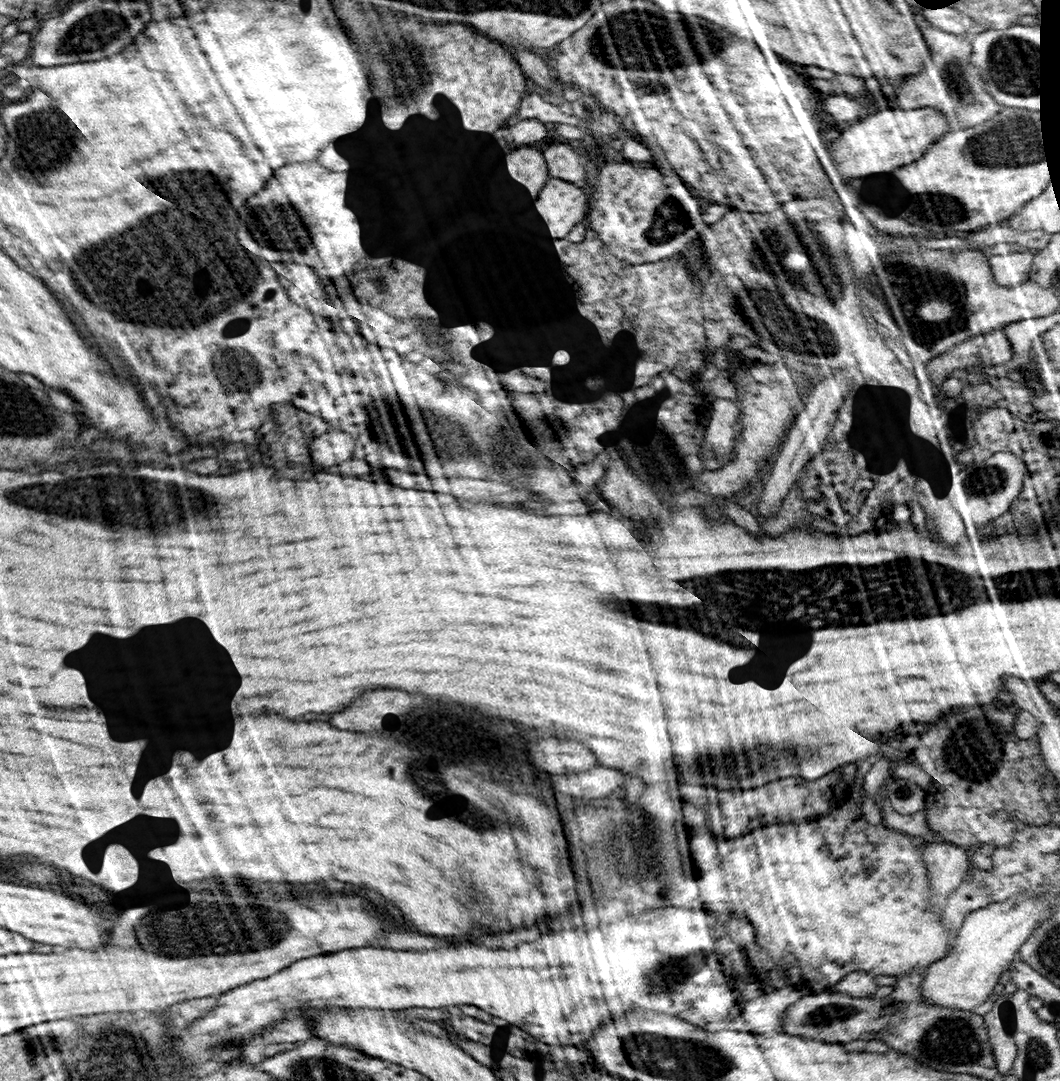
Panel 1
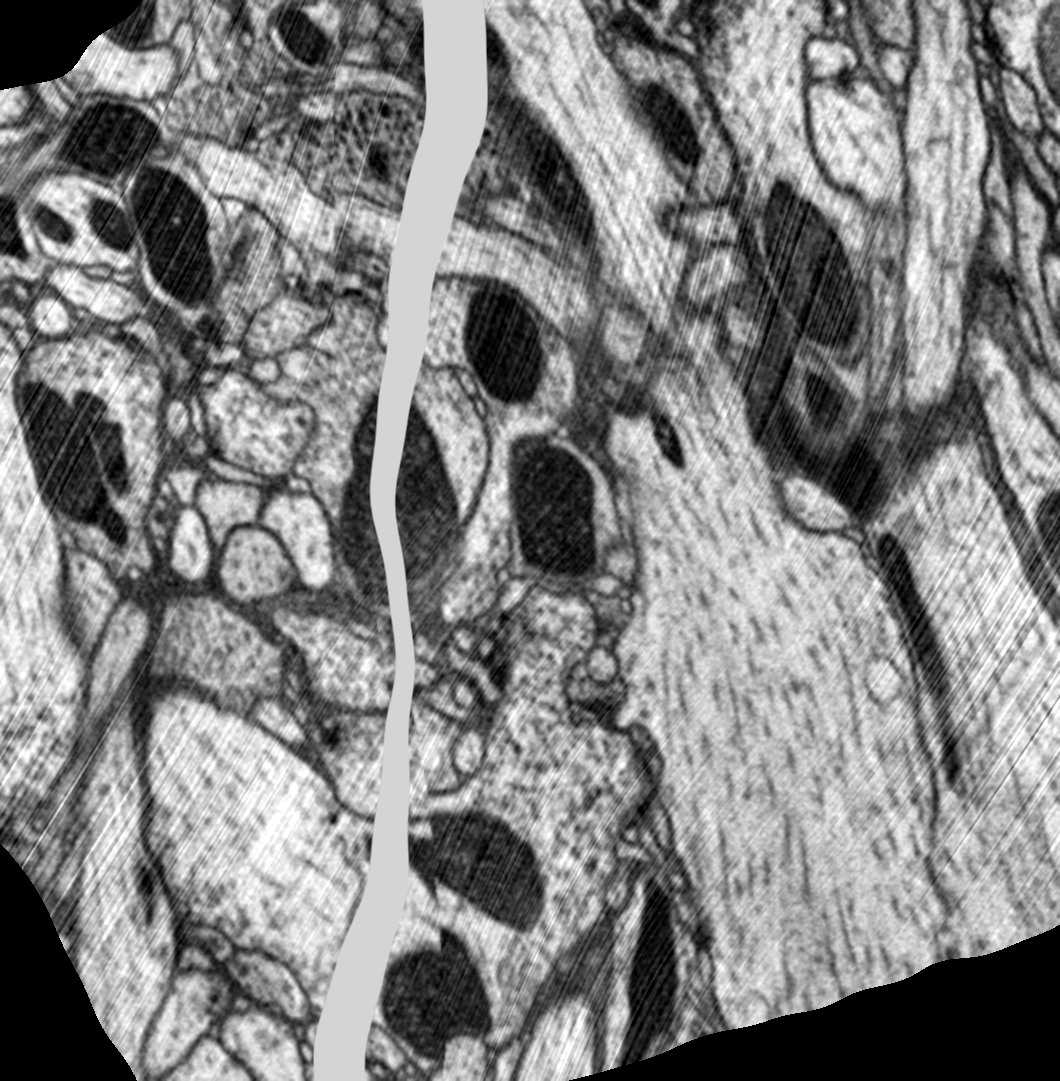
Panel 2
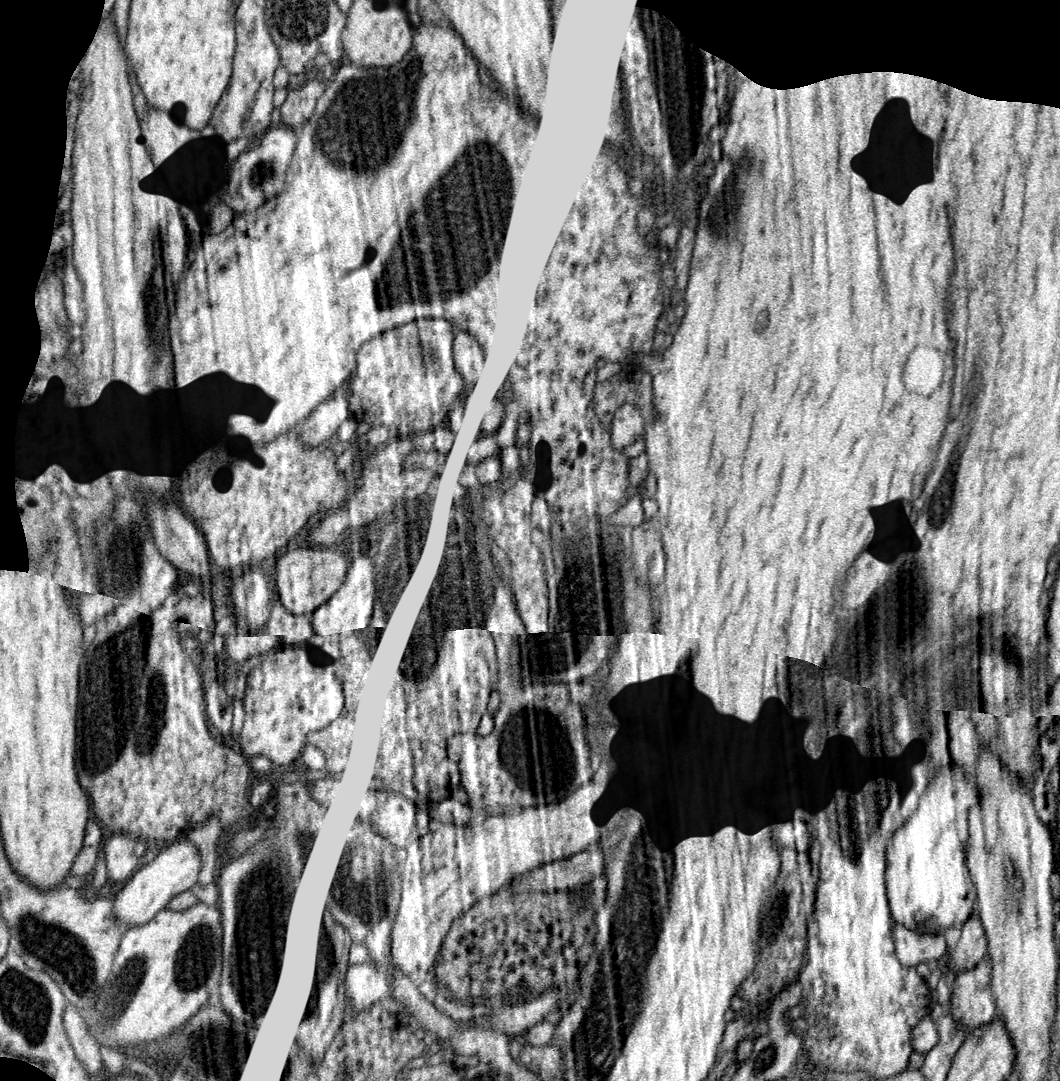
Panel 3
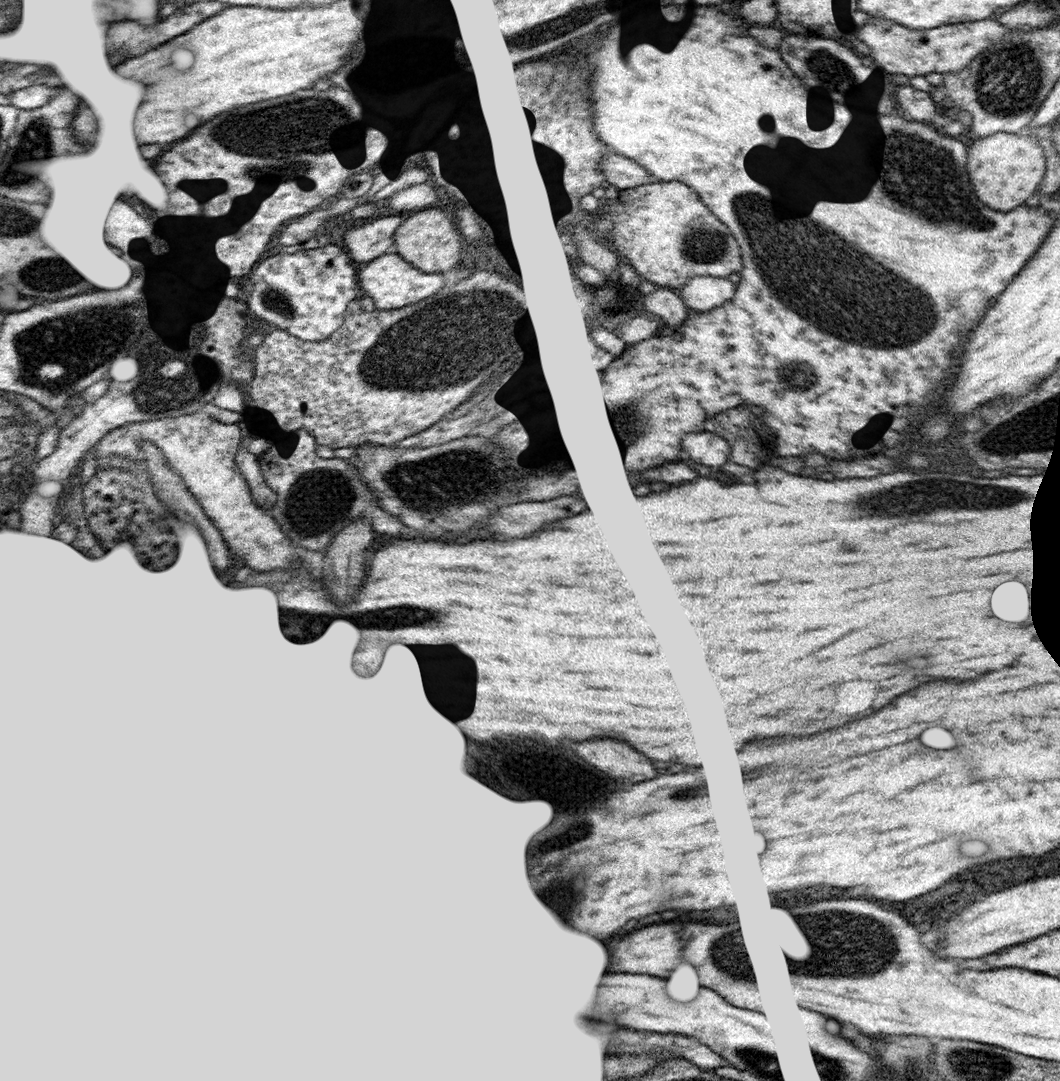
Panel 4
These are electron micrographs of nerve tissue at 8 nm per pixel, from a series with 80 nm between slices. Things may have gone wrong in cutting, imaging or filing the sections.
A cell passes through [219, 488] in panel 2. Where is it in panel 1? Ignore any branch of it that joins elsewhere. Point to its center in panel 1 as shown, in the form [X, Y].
[563, 161]

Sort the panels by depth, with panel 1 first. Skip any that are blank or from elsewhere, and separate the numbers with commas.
1, 4, 3, 2

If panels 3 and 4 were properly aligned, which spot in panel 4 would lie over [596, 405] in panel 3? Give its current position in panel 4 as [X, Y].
[717, 412]

